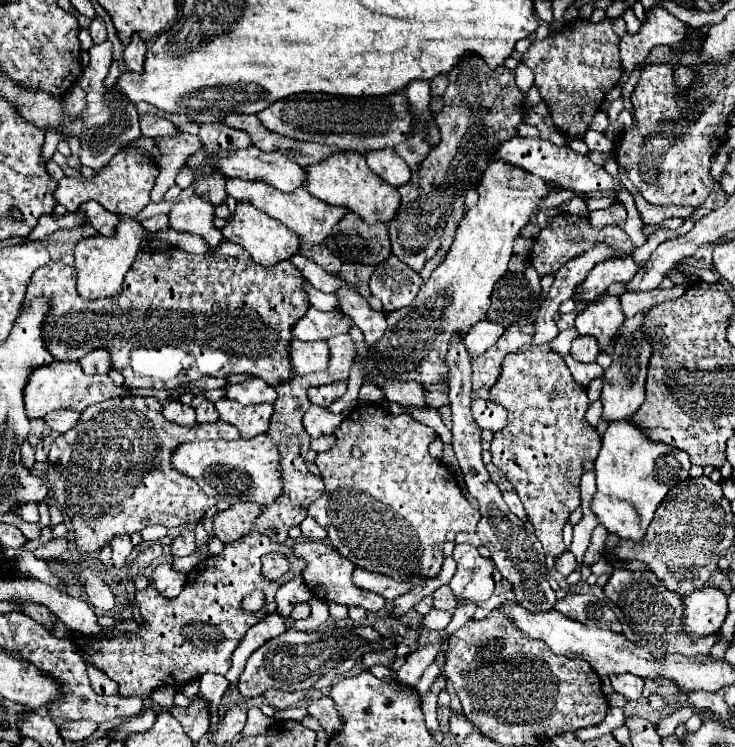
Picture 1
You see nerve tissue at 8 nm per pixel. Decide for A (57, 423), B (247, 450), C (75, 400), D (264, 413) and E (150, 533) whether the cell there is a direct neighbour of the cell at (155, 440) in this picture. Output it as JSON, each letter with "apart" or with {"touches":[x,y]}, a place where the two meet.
{"A":{"touches":[71,427]},"B":{"touches":[192,477]},"C":{"touches":[106,400]},"D":{"touches":[232,425]},"E":{"touches":[155,524]}}

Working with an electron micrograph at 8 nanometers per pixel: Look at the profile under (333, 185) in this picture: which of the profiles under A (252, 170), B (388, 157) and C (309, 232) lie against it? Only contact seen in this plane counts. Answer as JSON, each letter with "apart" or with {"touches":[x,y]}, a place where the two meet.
{"A":{"touches":[307,176]},"B":{"touches":[378,175]},"C":{"touches":[325,201]}}

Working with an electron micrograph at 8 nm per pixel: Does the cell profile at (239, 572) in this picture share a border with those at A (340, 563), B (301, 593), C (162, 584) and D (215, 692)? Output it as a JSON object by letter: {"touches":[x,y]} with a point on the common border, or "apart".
{"A":{"touches":[300,557]},"B":{"touches":[279,587]},"C":{"touches":[162,595]},"D":{"touches":[210,672]}}

